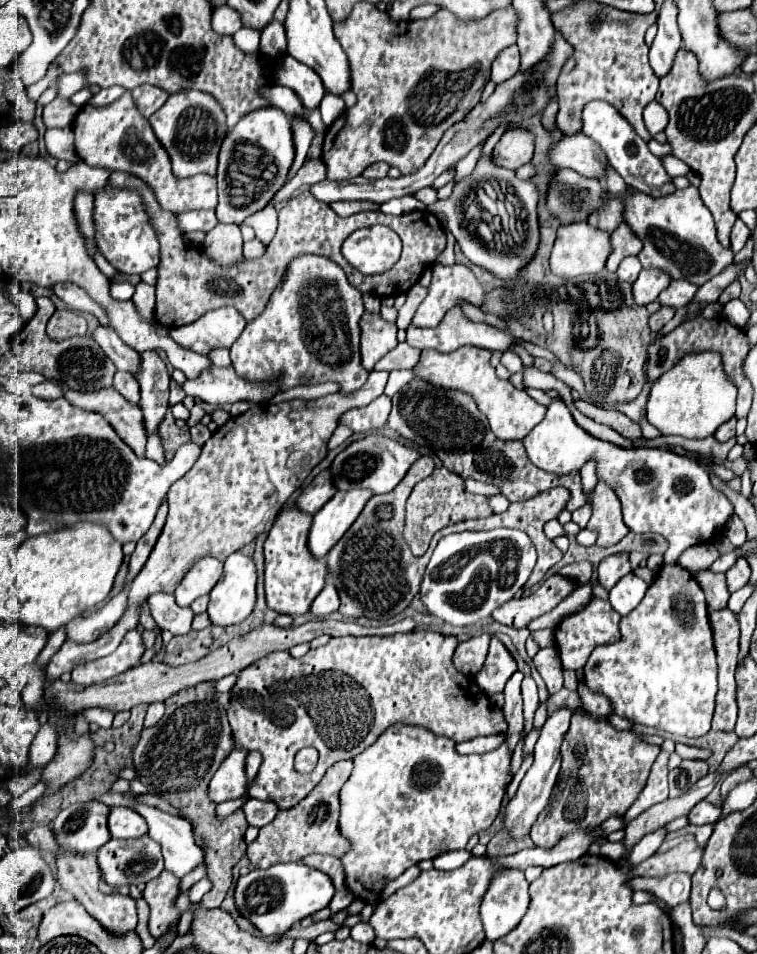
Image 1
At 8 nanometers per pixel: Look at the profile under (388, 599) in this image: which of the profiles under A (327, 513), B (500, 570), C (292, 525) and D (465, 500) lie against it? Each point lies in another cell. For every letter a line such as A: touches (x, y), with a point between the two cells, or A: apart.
A: touches (350, 526)
B: touches (422, 575)
C: touches (326, 567)
D: touches (412, 489)

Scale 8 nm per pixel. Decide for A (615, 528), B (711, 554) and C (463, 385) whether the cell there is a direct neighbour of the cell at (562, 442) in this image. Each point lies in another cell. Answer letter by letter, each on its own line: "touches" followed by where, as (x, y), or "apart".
A: touches (618, 500)
B: touches (691, 546)
C: touches (536, 423)

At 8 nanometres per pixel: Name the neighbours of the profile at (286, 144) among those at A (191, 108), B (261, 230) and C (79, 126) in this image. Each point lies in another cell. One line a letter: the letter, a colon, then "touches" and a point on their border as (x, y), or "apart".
A: touches (219, 150)
B: touches (256, 212)
C: touches (217, 191)

